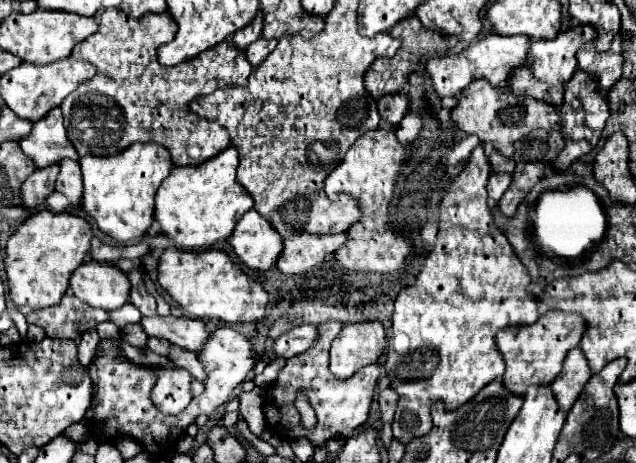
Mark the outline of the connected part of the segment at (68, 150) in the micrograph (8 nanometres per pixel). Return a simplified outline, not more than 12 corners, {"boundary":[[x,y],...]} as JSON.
{"boundary":[[60,107],[36,121],[20,147],[36,167],[80,159]]}

